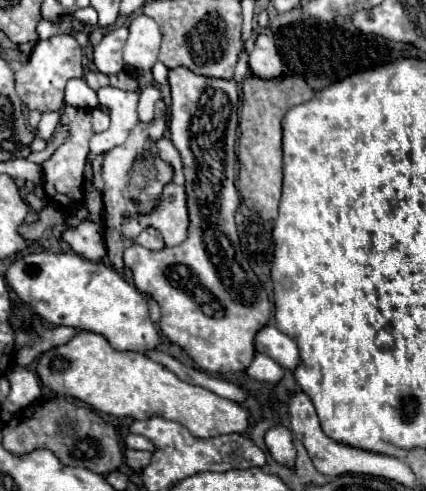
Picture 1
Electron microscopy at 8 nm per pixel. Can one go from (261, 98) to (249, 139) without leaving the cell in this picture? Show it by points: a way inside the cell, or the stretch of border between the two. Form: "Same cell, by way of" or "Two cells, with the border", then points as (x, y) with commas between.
Same cell, by way of (254, 118)

